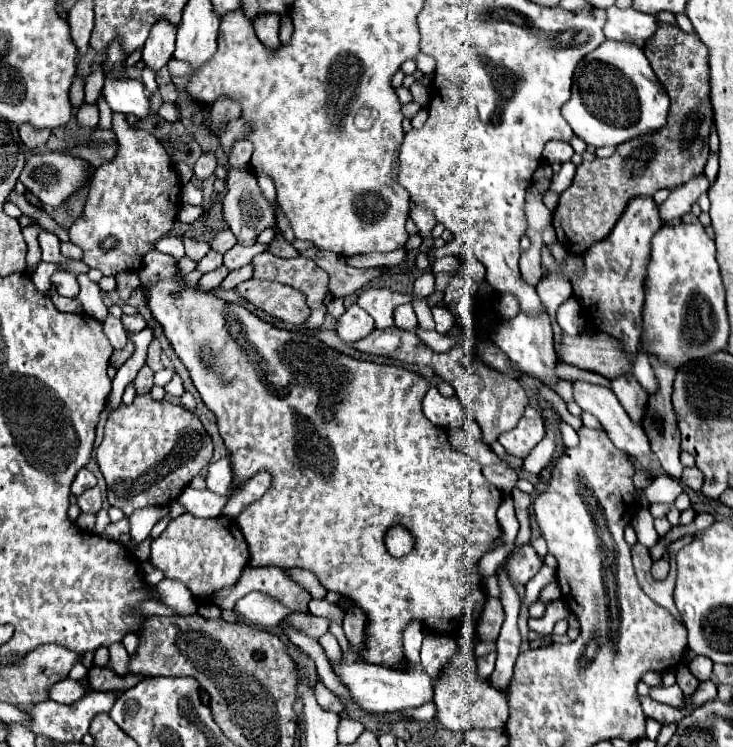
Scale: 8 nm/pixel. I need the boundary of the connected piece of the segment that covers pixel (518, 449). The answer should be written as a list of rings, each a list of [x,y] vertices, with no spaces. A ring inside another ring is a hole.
[[[528,407],[526,413],[522,415],[520,423],[514,429],[502,433],[498,437],[498,441],[506,449],[506,453],[526,459],[530,455],[530,451],[544,439],[544,435],[546,435],[546,431],[544,431],[544,421],[542,421],[540,413],[534,407]]]

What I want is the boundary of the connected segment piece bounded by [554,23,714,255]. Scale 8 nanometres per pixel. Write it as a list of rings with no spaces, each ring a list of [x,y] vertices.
[[[660,23],[644,53],[670,97],[668,123],[660,133],[642,135],[618,145],[614,155],[608,159],[596,157],[594,161],[582,161],[576,167],[572,185],[560,195],[558,207],[554,209],[556,237],[570,255],[580,255],[590,247],[590,243],[606,239],[630,199],[652,197],[658,189],[680,187],[680,183],[686,183],[704,171],[708,151],[702,151],[702,147],[708,143],[710,127],[714,123],[708,95],[710,69],[706,45],[702,45],[696,35],[688,35],[674,25]]]

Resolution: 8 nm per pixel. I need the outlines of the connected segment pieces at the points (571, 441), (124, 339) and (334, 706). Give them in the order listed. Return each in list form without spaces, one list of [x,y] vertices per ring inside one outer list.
[[[560,421],[560,433],[562,433],[562,439],[564,439],[566,447],[574,447],[578,443],[576,431],[568,423],[564,423],[564,421]]]
[[[108,315],[108,317],[104,319],[104,331],[106,331],[106,335],[108,335],[108,339],[110,339],[110,343],[115,350],[126,347],[128,343],[128,333],[126,333],[126,329],[124,329],[124,325],[122,325],[120,319]]]
[[[322,683],[316,685],[316,701],[318,701],[318,705],[322,709],[332,711],[332,713],[342,713],[342,709],[344,709],[344,705],[340,703],[340,699],[332,691],[328,691]]]

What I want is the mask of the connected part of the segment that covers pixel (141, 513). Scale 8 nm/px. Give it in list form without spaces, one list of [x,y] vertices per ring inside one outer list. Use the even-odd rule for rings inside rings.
[[[144,507],[130,517],[130,535],[132,539],[146,539],[152,527],[168,513],[168,507]]]

